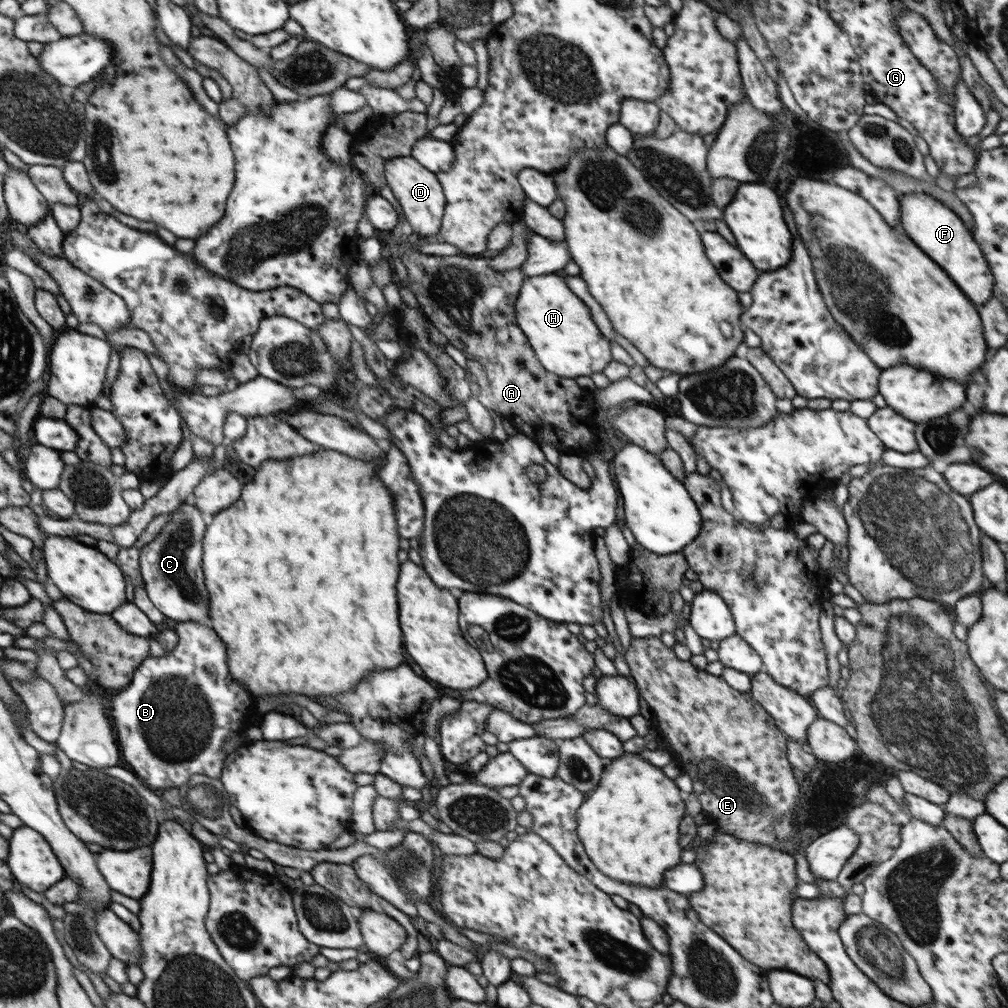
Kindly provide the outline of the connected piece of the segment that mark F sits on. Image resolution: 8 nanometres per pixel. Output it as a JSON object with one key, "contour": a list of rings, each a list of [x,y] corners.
{"contour":[[[919,192],[901,194],[900,211],[904,233],[954,280],[976,308],[993,297],[994,277],[984,253],[974,240],[971,230],[954,211],[942,202]]]}

